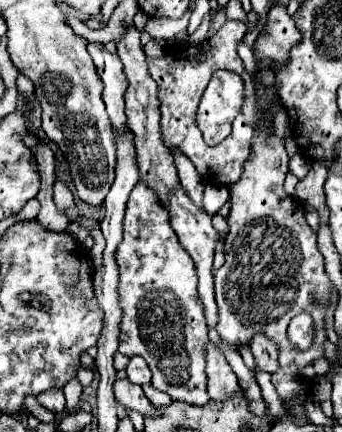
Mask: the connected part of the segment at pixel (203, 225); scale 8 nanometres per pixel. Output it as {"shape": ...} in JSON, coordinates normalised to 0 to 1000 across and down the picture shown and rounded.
{"shape":[[[520,431],[503,444],[497,458],[497,519],[509,528],[509,537],[520,542],[520,556],[532,565],[532,574],[561,593],[561,602],[573,606],[573,625],[579,625],[579,681],[585,694],[596,704],[596,727],[602,727],[602,745],[608,755],[632,755],[637,741],[637,708],[626,694],[626,634],[620,634],[620,602],[626,602],[626,569],[632,569],[632,532],[620,523],[620,505],[614,495],[602,495],[591,481],[579,481],[532,440],[532,431]]]}

